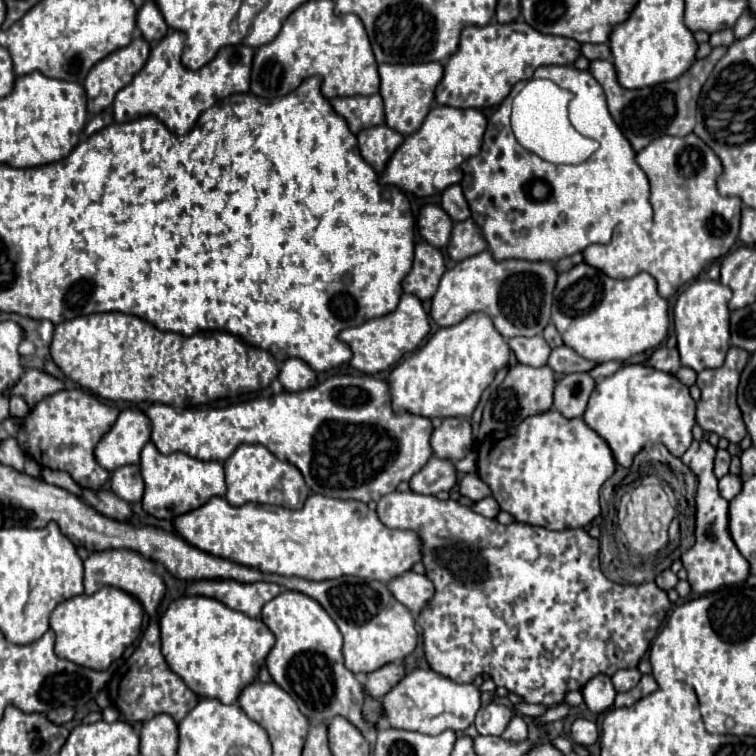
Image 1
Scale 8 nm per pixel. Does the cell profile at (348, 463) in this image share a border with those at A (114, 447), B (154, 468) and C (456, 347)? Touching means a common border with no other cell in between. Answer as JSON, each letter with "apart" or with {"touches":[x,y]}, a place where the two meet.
{"A":{"touches":[150,424]},"B":{"touches":[183,453]},"C":{"touches":[404,411]}}

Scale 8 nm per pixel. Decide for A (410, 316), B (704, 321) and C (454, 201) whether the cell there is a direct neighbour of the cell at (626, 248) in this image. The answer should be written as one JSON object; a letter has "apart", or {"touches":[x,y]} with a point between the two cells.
{"A":"apart","B":{"touches":[686,284]},"C":"apart"}

